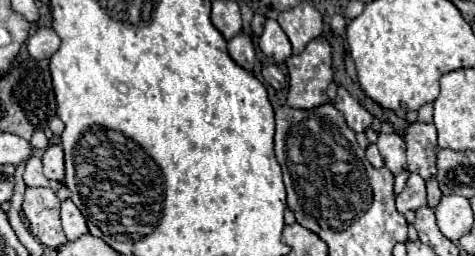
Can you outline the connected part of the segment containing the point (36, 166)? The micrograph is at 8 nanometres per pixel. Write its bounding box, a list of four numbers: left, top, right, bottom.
[24,156,60,190]

